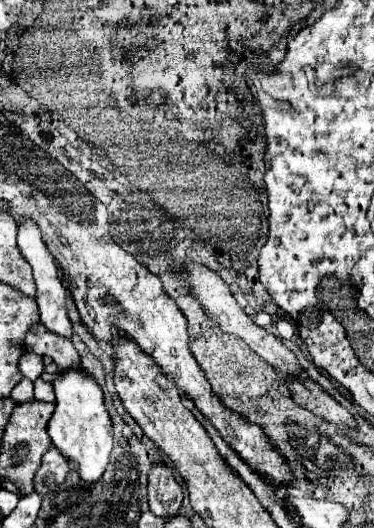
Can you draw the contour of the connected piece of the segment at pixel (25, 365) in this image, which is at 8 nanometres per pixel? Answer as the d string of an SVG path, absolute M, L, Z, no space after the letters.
M28 351L28 353L20 359L20 371L22 371L24 377L28 377L28 379L32 379L32 381L38 379L38 377L42 375L42 371L44 371L44 361L42 361L42 357Z

